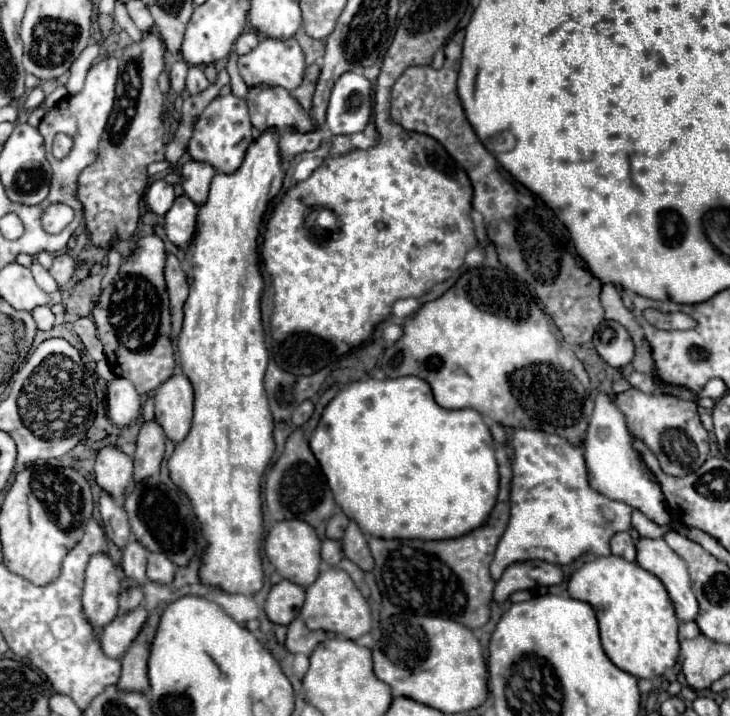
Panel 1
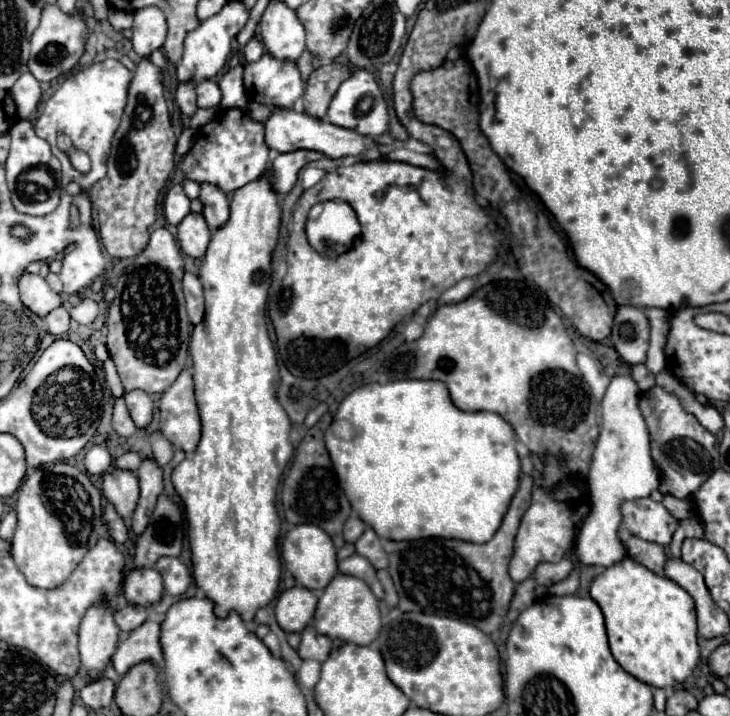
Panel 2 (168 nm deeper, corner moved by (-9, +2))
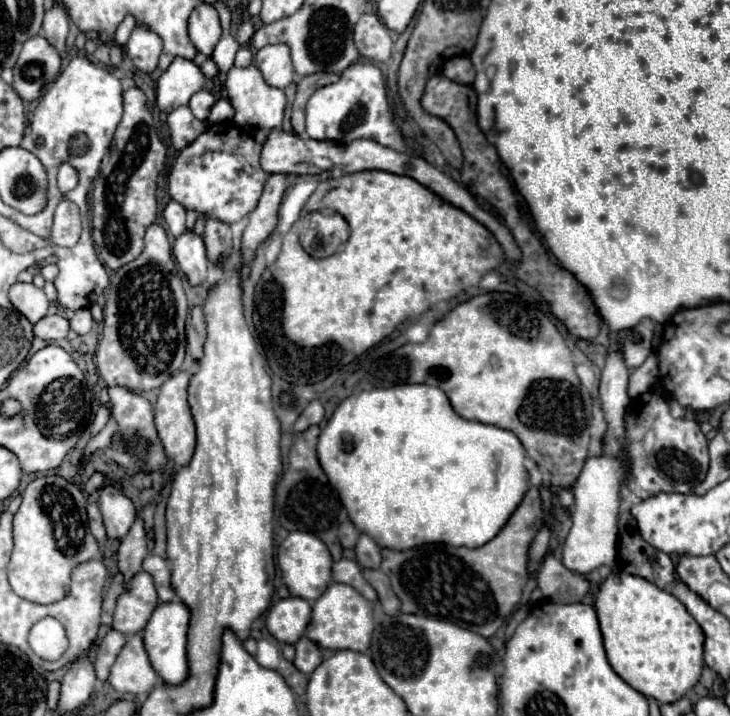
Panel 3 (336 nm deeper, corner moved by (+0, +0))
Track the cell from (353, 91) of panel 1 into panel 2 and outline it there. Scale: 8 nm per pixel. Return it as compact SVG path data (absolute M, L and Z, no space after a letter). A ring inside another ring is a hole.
M356 70L348 80L344 80L332 98L326 116L330 124L360 132L362 136L384 134L388 130L388 108L374 74L368 70Z

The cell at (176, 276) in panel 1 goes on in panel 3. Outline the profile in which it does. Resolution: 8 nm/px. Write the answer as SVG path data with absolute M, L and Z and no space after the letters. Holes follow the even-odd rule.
M195 306L187 320L187 352L195 362L199 362L199 358L203 358L205 338L207 338L207 330L205 330L203 310L199 306Z

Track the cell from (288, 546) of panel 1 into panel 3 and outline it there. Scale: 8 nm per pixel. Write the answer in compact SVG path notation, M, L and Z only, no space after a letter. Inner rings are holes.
M299 530L291 532L277 548L277 564L281 568L281 576L283 576L289 592L297 598L313 602L315 598L319 598L319 594L323 594L323 590L327 590L327 586L331 582L333 558L331 558L327 546L311 532L299 532Z

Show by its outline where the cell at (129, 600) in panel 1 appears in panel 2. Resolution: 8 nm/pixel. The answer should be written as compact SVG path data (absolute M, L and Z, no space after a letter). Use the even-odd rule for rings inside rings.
M128 604L126 608L118 610L114 614L116 618L116 624L120 626L122 634L128 634L130 630L138 628L146 618L148 618L148 606L142 606L142 604Z

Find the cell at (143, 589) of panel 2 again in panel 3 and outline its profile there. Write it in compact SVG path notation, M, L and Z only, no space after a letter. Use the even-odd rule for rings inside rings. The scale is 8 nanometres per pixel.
M147 572L135 574L131 582L125 586L125 592L117 598L113 630L127 636L141 632L157 604L159 600L153 586L153 578Z

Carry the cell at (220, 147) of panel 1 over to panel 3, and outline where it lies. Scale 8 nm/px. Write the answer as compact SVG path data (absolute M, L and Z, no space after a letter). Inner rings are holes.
M215 124L207 129L193 144L185 146L169 174L169 194L185 210L195 210L199 216L233 224L255 210L267 174L259 166L261 144L257 144L247 130L235 124Z

